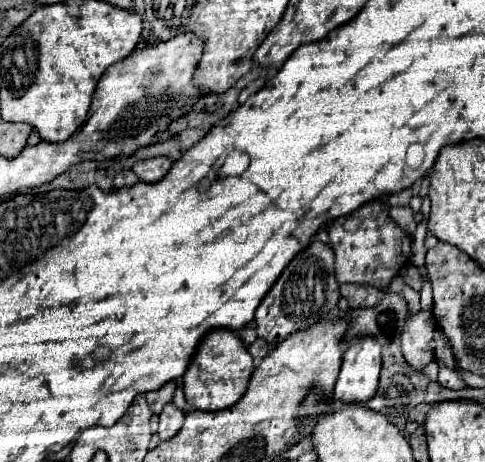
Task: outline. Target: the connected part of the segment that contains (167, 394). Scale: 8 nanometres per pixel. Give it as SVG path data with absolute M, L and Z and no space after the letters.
M168 382L168 384L164 384L160 390L148 392L148 394L146 394L146 400L148 400L148 404L150 404L150 410L152 410L154 414L160 414L162 408L164 408L164 404L172 402L174 390L176 390L176 384L174 384L174 382Z

